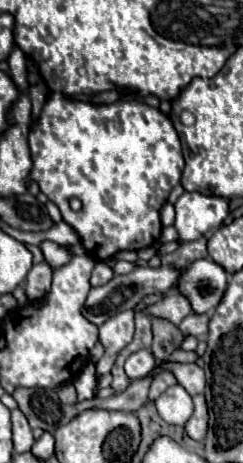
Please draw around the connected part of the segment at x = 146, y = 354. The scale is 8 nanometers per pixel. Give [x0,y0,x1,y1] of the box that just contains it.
[124,350,156,380]

